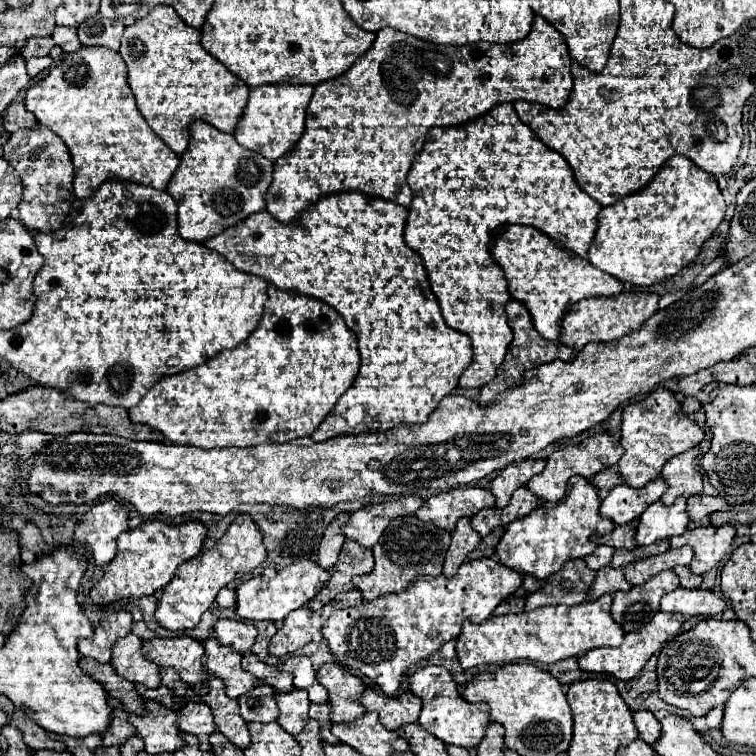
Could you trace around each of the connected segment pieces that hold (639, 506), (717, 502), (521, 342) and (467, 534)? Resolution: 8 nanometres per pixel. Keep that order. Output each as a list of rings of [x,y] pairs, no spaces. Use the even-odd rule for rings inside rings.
[[[664,478],[648,482],[644,488],[636,490],[628,484],[618,484],[612,492],[606,494],[600,506],[600,514],[614,520],[616,524],[630,524],[642,516],[642,512],[666,492],[668,484]]]
[[[696,494],[688,498],[688,514],[692,520],[700,522],[702,518],[720,512],[726,508],[726,500],[722,496],[706,496],[706,494]]]
[[[508,300],[506,304],[506,316],[508,316],[508,326],[512,328],[514,332],[514,340],[506,352],[506,358],[502,362],[502,366],[496,370],[496,378],[492,382],[488,382],[484,388],[480,388],[480,400],[478,404],[480,406],[488,406],[490,402],[496,400],[496,396],[512,386],[518,386],[522,382],[522,376],[526,370],[532,370],[532,368],[538,368],[540,364],[546,364],[546,362],[552,362],[558,358],[558,342],[552,342],[552,340],[544,340],[534,324],[532,324],[532,318],[526,310],[526,306],[522,306],[518,300]]]
[[[462,518],[456,526],[456,530],[452,532],[452,544],[448,548],[446,554],[446,562],[444,562],[444,576],[456,576],[460,564],[466,560],[466,556],[476,550],[476,546],[480,544],[480,534],[470,526],[470,518]]]

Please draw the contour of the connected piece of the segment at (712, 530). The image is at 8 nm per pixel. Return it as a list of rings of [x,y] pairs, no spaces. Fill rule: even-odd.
[[[724,524],[724,526],[700,526],[694,530],[684,532],[682,536],[674,536],[670,540],[672,546],[684,546],[690,544],[694,548],[694,560],[690,564],[690,570],[694,574],[706,574],[718,562],[722,556],[730,550],[730,544],[736,536],[734,524]]]

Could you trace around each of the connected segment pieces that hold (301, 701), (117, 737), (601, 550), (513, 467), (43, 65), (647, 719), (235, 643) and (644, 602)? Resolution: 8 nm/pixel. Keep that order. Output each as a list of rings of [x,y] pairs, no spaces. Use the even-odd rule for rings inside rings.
[[[292,688],[290,692],[278,692],[274,698],[280,710],[276,722],[284,726],[284,730],[290,732],[292,736],[300,734],[300,730],[306,726],[308,720],[308,706],[310,706],[308,692]]]
[[[108,698],[108,702],[112,704],[112,720],[110,720],[108,730],[102,734],[102,744],[104,746],[120,746],[130,736],[134,736],[136,730],[128,722],[128,714],[118,706],[118,702],[114,698]]]
[[[598,546],[598,548],[596,548],[590,556],[586,556],[584,560],[586,560],[588,568],[592,568],[592,570],[600,570],[600,568],[604,568],[606,564],[610,564],[612,554],[614,554],[614,548],[608,548],[608,546]]]
[[[528,458],[524,462],[516,462],[506,466],[498,472],[498,476],[492,480],[492,494],[496,496],[496,508],[504,508],[512,496],[512,492],[520,486],[526,486],[528,480],[544,470],[544,460]]]
[[[42,56],[42,58],[30,58],[28,62],[26,62],[26,66],[28,66],[28,74],[34,78],[34,76],[38,76],[42,70],[46,70],[46,68],[50,68],[52,66],[52,58],[50,56]]]
[[[638,710],[634,712],[634,724],[638,728],[640,738],[644,738],[644,742],[654,744],[660,736],[660,722],[656,720],[656,716],[650,710]]]
[[[218,620],[214,634],[222,646],[230,646],[238,654],[246,654],[258,636],[254,624],[240,620]]]
[[[674,570],[660,572],[640,586],[632,586],[628,592],[616,592],[612,604],[612,616],[624,632],[634,632],[648,624],[660,610],[660,598],[676,590],[678,576]]]

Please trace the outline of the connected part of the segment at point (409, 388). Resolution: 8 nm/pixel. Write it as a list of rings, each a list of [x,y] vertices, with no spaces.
[[[340,192],[322,196],[316,204],[302,210],[292,224],[282,224],[262,210],[240,222],[240,226],[230,226],[224,234],[204,242],[204,246],[222,254],[242,272],[256,274],[278,288],[296,290],[330,304],[358,336],[362,358],[360,372],[348,392],[310,436],[314,442],[324,442],[334,436],[356,436],[360,432],[386,432],[400,424],[426,422],[438,402],[458,386],[460,374],[472,362],[470,338],[446,326],[420,256],[404,242],[406,216],[408,208],[390,200],[360,192]]]

